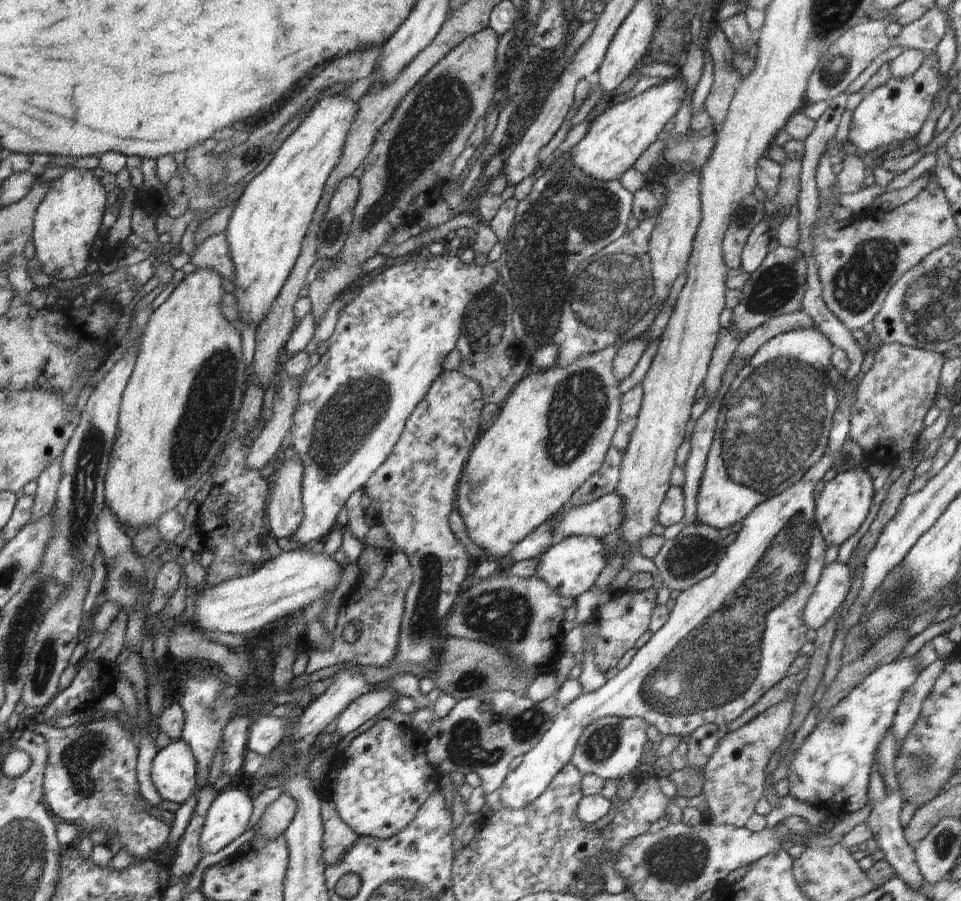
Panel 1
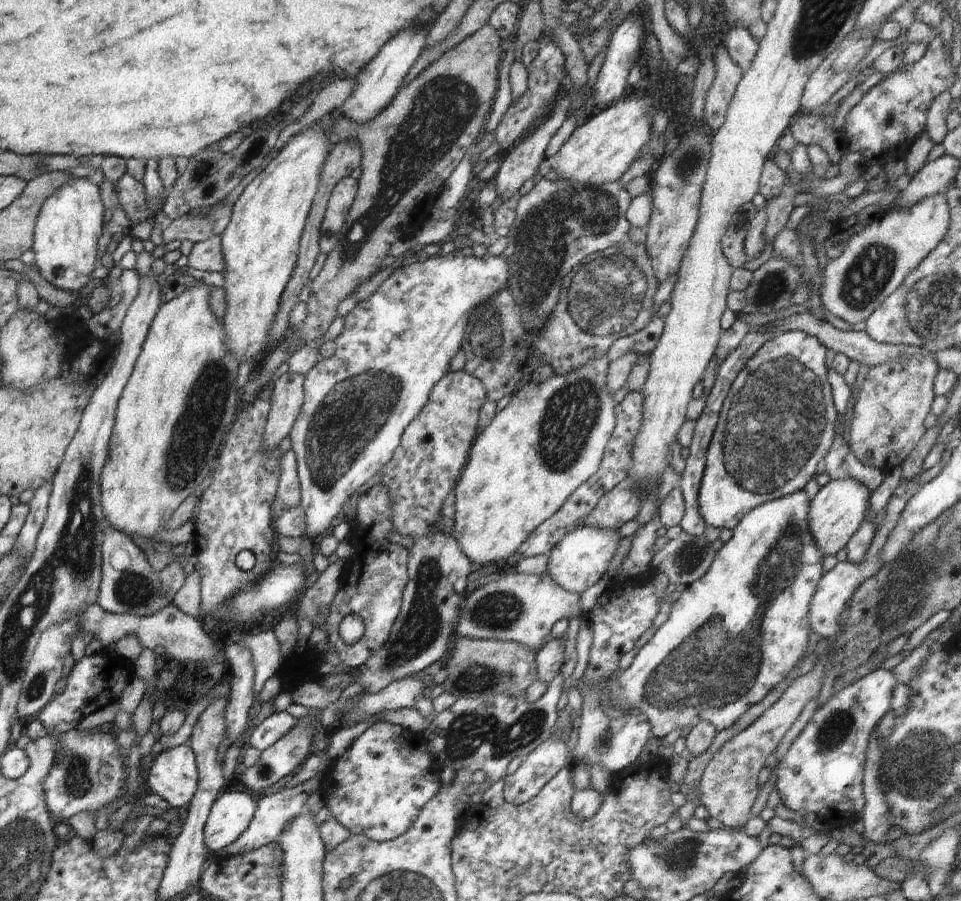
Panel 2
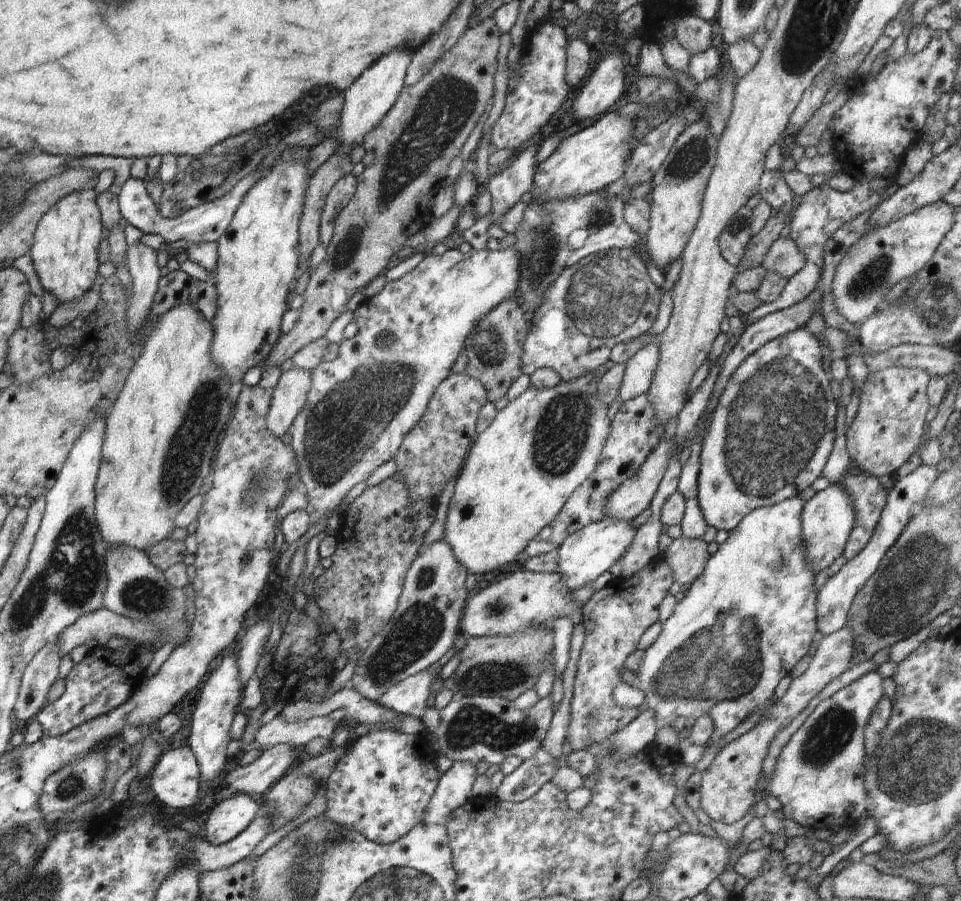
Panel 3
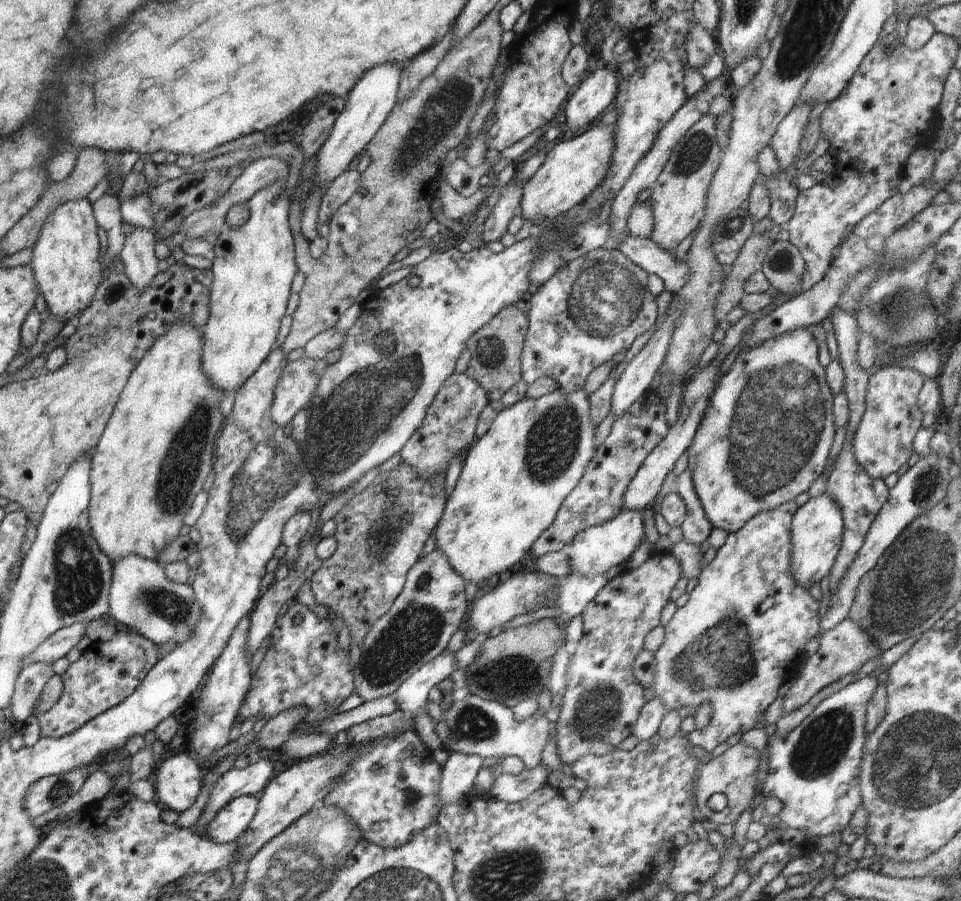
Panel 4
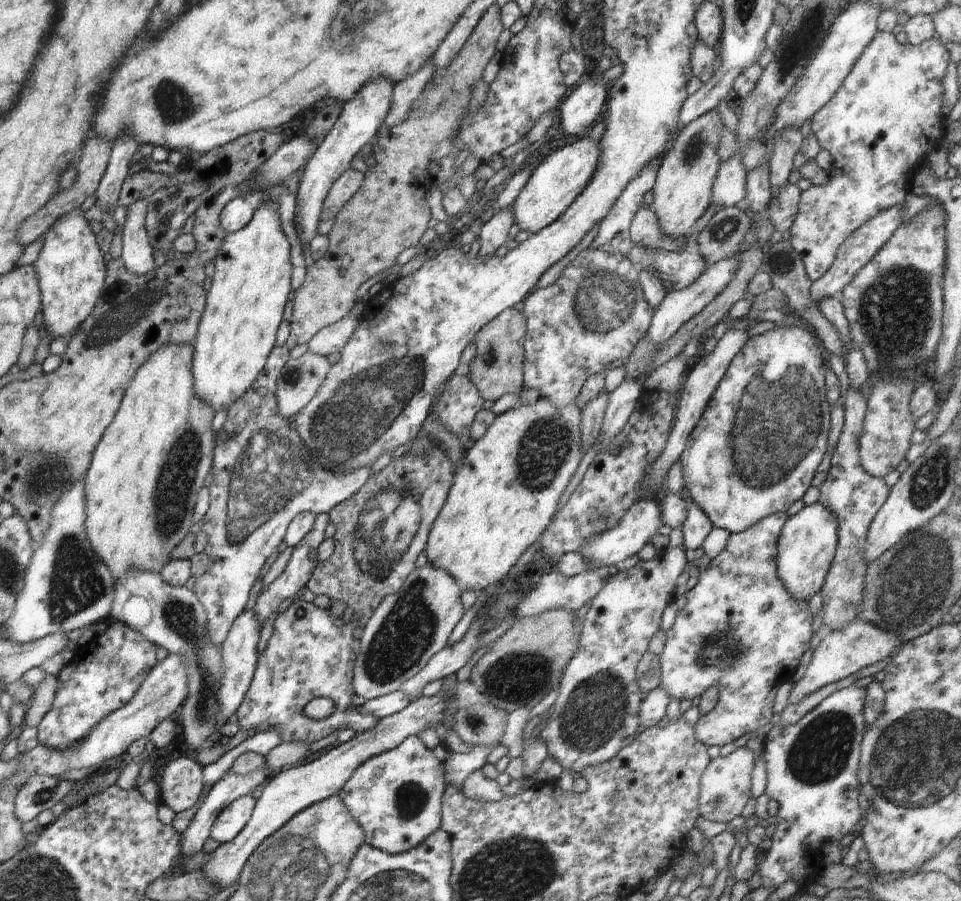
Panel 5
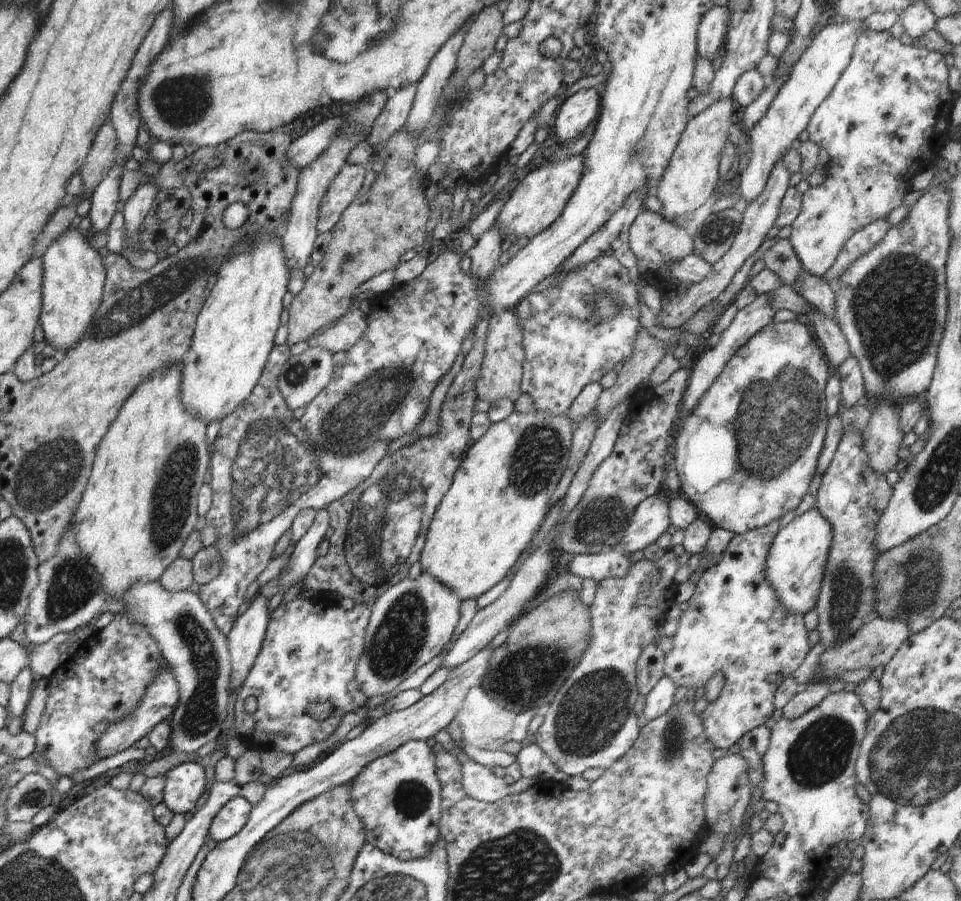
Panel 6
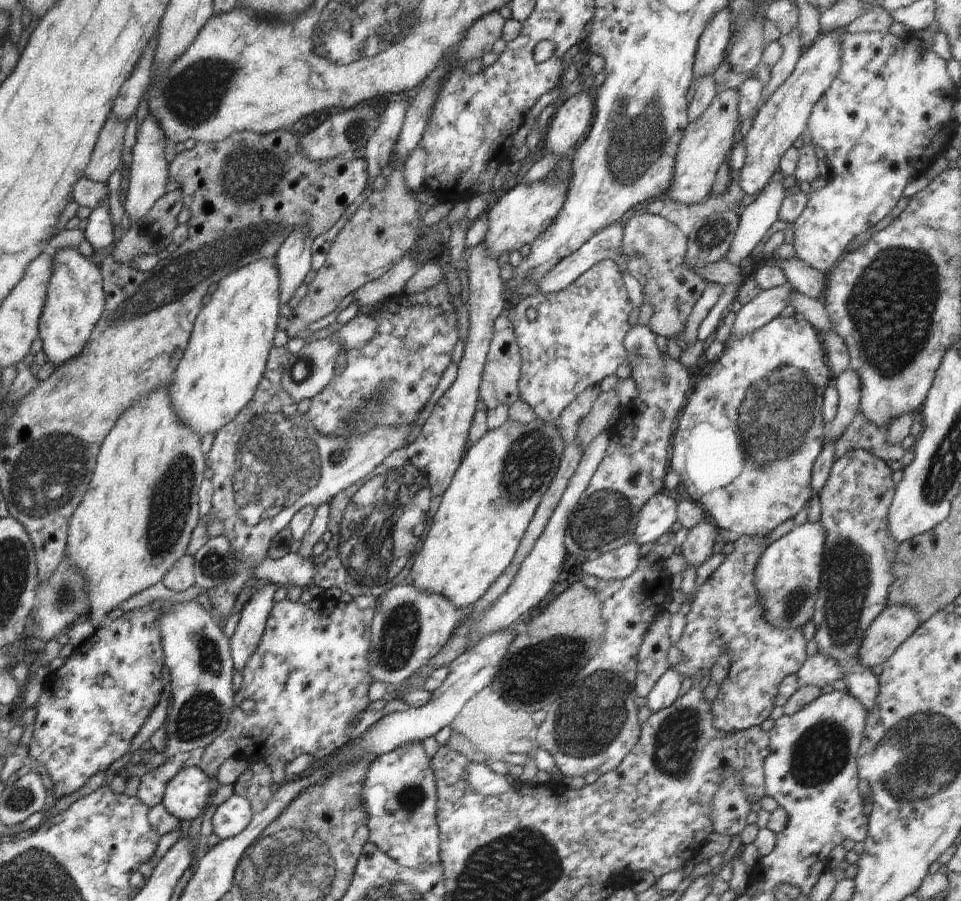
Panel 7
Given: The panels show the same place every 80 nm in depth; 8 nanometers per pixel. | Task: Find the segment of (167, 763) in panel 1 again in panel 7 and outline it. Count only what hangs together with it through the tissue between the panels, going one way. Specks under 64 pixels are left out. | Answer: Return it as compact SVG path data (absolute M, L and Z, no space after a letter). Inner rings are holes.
M198 767L183 768L165 788L163 805L179 821L202 817L212 795L209 776Z

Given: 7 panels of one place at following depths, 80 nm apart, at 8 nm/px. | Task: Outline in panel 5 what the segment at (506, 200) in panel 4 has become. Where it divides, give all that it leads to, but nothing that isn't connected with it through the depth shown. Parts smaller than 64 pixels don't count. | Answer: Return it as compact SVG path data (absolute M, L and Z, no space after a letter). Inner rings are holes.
M511 207L502 209L486 221L478 230L480 249L477 256L487 259L496 255L496 250L508 241L508 231L513 225Z

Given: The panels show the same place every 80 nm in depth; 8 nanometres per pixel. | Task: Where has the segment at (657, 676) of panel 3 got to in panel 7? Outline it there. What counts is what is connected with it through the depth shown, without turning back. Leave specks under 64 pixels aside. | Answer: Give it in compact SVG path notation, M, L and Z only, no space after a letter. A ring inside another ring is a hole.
M756 536L734 537L733 550L722 561L720 566L698 588L698 592L691 599L691 609L687 618L683 635L676 645L682 653L682 662L674 665L680 676L708 676L720 654L730 654L730 672L728 684L718 690L717 698L711 703L712 726L724 734L736 734L749 728L759 726L770 716L774 699L783 678L795 672L804 664L806 655L806 638L801 628L774 628L764 620L764 606L760 604L760 592L756 592L756 564L766 550L766 537Z

